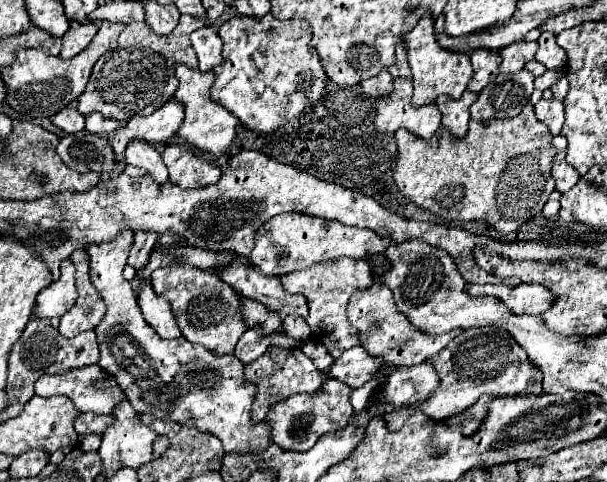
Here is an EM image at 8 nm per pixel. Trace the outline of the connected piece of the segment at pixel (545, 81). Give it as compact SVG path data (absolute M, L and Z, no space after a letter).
M547 69L541 77L535 77L535 89L541 89L541 91L549 89L561 75L563 75L563 71L549 71Z

